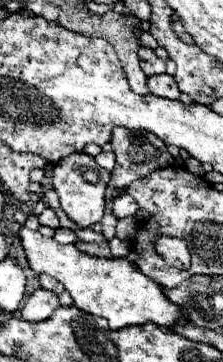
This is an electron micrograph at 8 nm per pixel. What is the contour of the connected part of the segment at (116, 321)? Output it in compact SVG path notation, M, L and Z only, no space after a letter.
M19 228L21 246L25 250L29 268L35 274L49 274L57 282L65 286L65 290L71 294L73 304L93 316L107 318L111 330L119 330L125 326L145 324L153 322L157 326L173 326L179 320L183 322L179 314L179 306L171 304L161 286L157 286L153 280L149 280L145 274L141 274L135 266L127 262L127 258L109 258L99 260L93 256L85 256L81 250L75 248L75 244L57 244L53 238L45 238L39 232L33 232L29 228Z

